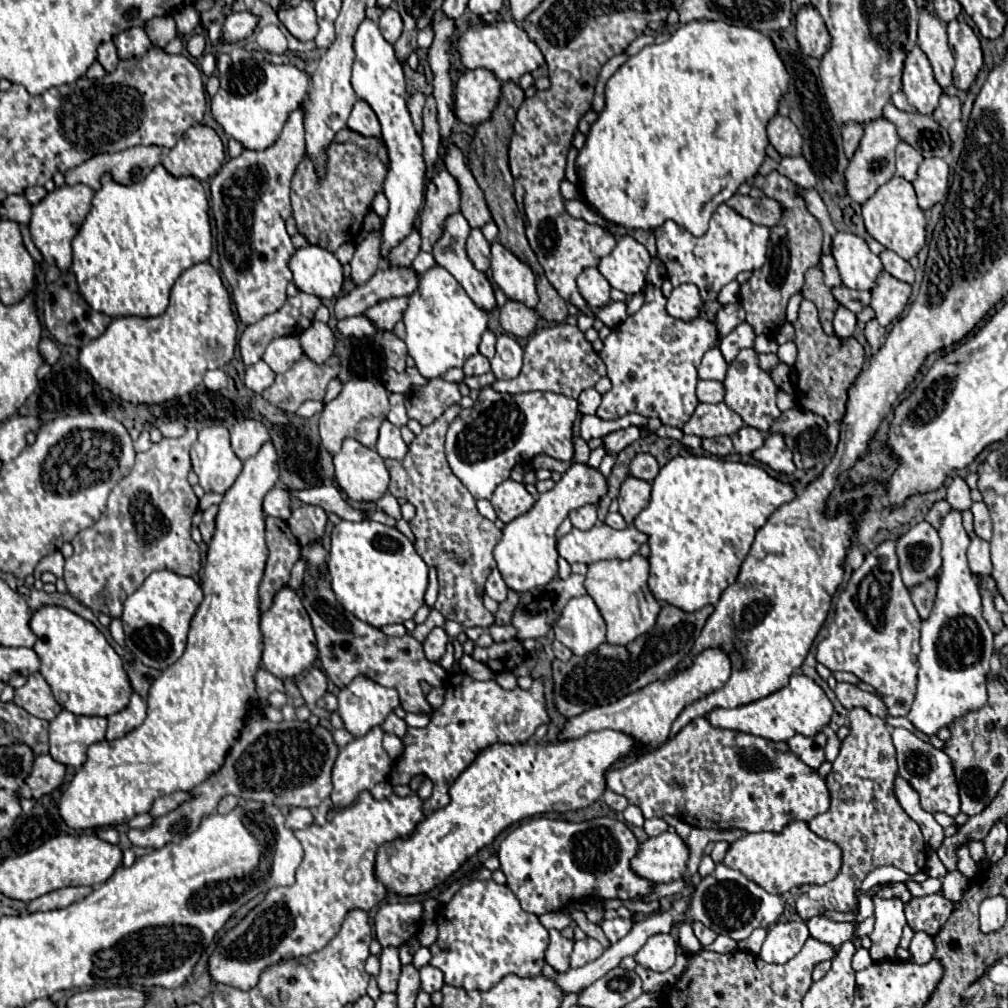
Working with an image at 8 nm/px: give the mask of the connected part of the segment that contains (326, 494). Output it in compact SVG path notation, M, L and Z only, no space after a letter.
M312 487L306 491L292 491L292 495L296 495L302 503L318 505L324 511L334 511L340 519L346 519L346 521L364 521L366 519L366 511L352 509L340 497L340 491L336 487Z

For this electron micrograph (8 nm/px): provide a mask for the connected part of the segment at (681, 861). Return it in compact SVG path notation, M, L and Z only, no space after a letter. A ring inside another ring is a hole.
M676 831L648 837L640 843L638 853L630 859L630 867L642 879L652 883L670 883L684 875L688 849Z

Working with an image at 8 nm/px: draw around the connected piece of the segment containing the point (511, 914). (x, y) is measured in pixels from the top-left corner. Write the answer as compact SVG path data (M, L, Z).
M472 879L466 885L462 885L456 895L438 907L436 913L436 925L438 925L438 939L430 945L430 965L440 969L444 973L446 985L462 987L462 989L478 989L488 991L498 981L502 981L506 975L514 973L518 977L536 977L542 973L544 967L544 953L548 949L550 937L546 927L540 923L540 919L532 913L526 913L514 893L508 889L508 885L498 885L494 879Z

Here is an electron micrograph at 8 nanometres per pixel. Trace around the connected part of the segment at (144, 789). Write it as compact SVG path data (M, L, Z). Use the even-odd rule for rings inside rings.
M266 441L262 449L248 457L234 485L224 493L216 515L215 532L208 543L202 591L204 599L192 617L188 645L184 655L152 683L148 693L148 717L134 731L114 741L100 741L88 747L88 761L74 775L60 799L60 815L72 829L108 827L126 823L138 813L148 813L154 799L186 791L202 783L210 773L218 771L232 743L236 741L246 711L258 703L254 689L254 673L260 667L262 633L258 613L258 585L262 581L268 549L264 543L264 495L278 483L280 471L276 463L276 447Z

